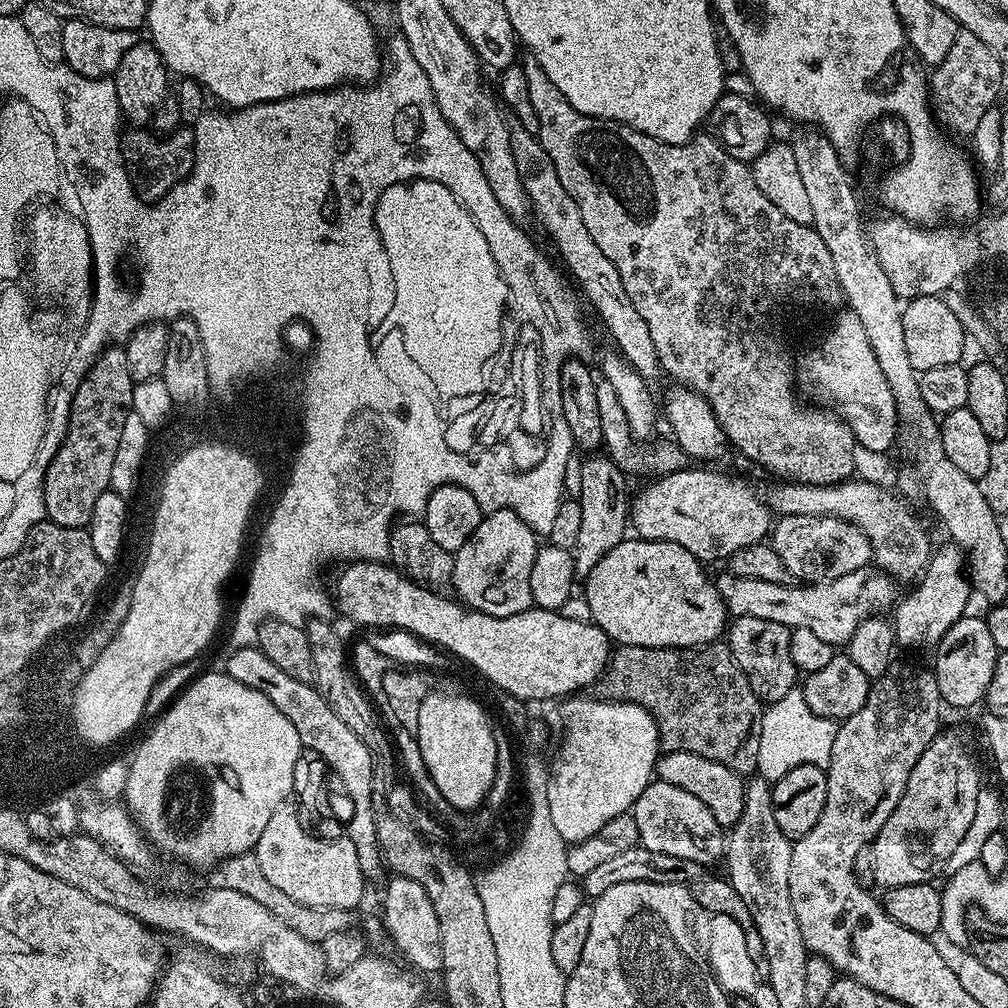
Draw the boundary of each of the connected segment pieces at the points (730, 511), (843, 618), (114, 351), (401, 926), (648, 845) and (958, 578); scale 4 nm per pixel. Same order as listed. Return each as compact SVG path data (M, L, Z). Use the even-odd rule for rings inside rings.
M689 466L676 472L665 472L637 496L635 493L630 504L630 524L633 529L636 527L635 535L641 540L678 542L678 546L690 550L690 554L701 562L727 561L738 550L761 543L769 535L774 520L767 503L746 481L724 472L711 472L708 468L711 467Z
M875 566L859 568L850 574L842 574L842 578L834 578L821 584L805 584L793 582L762 582L762 578L742 578L725 574L719 577L720 597L733 617L749 616L750 618L766 618L766 622L778 622L788 629L801 628L811 630L822 642L833 646L847 645L848 639L858 630L863 620L872 616L880 616L891 609L892 587L894 581L887 572Z
M109 346L91 361L88 373L79 377L76 392L72 396L72 409L68 412L68 428L60 441L60 448L54 454L50 466L42 476L44 482L44 508L42 512L51 523L71 528L87 528L92 522L94 505L98 498L112 487L110 469L114 467L114 454L118 454L118 438L132 406L134 381L126 366L123 347Z
M393 875L388 889L384 892L384 914L382 923L386 929L387 939L396 943L396 948L409 960L411 967L417 973L424 972L439 973L442 969L442 926L438 926L438 914L434 914L434 902L430 902L430 894L418 882L414 882L405 876Z
M653 779L651 784L638 794L633 802L630 815L638 822L640 844L646 850L661 854L686 858L701 866L712 864L723 857L726 852L726 832L719 822L694 798L694 794L686 794L686 790L678 790L678 786L670 786L666 782Z
M946 540L931 553L916 587L901 602L895 605L892 615L893 632L897 643L903 647L934 648L946 630L961 619L967 611L967 604L972 595L971 581L965 570L966 558L960 546L951 540Z

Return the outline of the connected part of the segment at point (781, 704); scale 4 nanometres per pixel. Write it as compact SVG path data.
M803 687L792 688L786 698L764 708L756 772L763 779L775 782L790 774L794 766L813 764L827 769L830 750L834 750L837 727L837 721L824 720L821 716L816 716L810 706L806 706Z

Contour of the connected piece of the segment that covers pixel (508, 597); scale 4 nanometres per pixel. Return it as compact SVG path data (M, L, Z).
M505 508L487 513L478 530L453 555L451 587L456 588L455 595L469 609L491 616L509 616L533 607L530 570L534 570L537 547L536 532L518 514Z

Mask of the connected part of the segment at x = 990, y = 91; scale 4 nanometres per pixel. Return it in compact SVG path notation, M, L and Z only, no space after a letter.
M961 30L954 38L954 46L950 46L946 58L935 65L931 72L930 104L937 121L945 129L948 127L964 138L971 137L986 111L997 103L1000 83L1006 72L1005 65L1000 64L998 58L994 58L994 53L982 41L974 38L974 34Z

